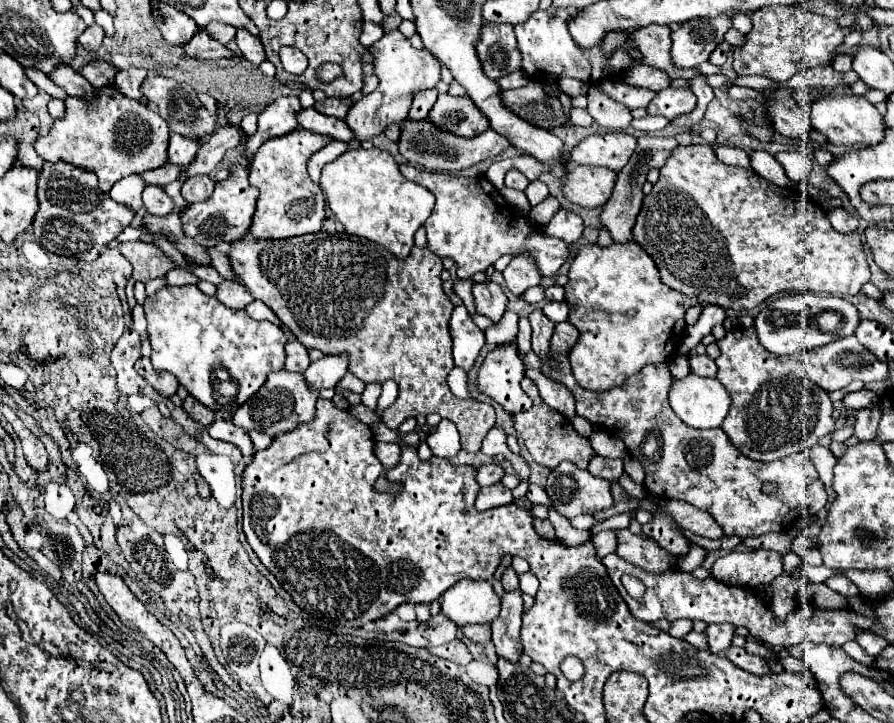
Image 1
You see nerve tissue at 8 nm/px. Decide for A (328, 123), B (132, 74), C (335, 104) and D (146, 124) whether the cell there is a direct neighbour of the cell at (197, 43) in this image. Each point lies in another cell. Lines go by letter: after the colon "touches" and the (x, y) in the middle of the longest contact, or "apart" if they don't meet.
A: apart
B: apart
C: apart
D: apart

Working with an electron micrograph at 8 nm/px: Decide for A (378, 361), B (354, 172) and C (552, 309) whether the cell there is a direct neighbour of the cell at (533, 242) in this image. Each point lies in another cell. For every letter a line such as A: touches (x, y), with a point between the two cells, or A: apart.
A: touches (433, 253)
B: touches (424, 187)
C: apart

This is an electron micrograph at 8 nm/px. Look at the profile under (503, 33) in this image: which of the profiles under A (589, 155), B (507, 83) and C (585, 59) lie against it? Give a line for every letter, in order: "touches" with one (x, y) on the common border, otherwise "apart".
A: apart
B: touches (508, 73)
C: touches (517, 47)

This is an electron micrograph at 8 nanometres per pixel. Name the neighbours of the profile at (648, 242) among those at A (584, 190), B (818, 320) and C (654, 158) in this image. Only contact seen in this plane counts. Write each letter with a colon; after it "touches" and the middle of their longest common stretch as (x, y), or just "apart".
A: apart
B: touches (810, 293)
C: touches (636, 218)

